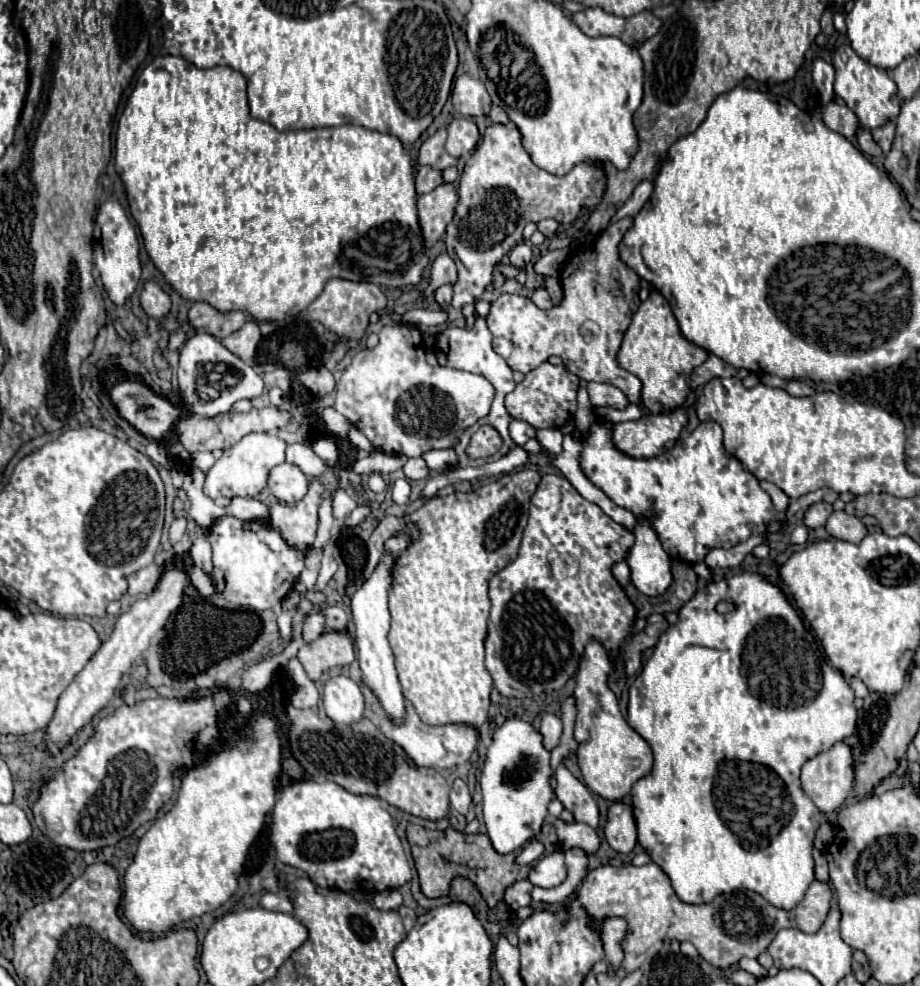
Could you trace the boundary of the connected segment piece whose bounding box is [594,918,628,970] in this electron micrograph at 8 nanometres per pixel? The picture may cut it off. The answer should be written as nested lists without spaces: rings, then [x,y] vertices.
[[[606,918],[602,922],[594,922],[594,926],[600,930],[600,938],[606,952],[606,962],[610,970],[616,970],[622,962],[624,954],[620,948],[620,940],[626,936],[626,920],[624,918]]]

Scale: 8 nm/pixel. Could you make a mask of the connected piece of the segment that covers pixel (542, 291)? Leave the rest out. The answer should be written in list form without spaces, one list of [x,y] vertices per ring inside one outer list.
[[[538,288],[534,294],[532,294],[532,298],[530,298],[538,308],[542,308],[542,310],[548,310],[548,308],[552,308],[552,300],[550,300],[550,296],[548,296],[548,292],[546,292],[546,288]]]

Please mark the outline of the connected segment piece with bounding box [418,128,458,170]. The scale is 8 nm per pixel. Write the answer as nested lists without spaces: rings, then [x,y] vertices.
[[[440,128],[434,136],[430,136],[422,146],[420,146],[420,152],[418,152],[418,164],[422,166],[432,166],[434,170],[446,170],[450,166],[456,166],[456,158],[452,158],[446,148],[444,148],[444,142],[446,142],[446,128]]]

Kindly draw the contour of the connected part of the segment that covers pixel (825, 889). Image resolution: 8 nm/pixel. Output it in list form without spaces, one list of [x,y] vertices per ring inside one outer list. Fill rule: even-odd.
[[[814,880],[806,892],[806,898],[794,910],[798,928],[806,934],[814,934],[816,930],[820,930],[830,910],[830,900],[832,900],[830,886],[826,882]]]

